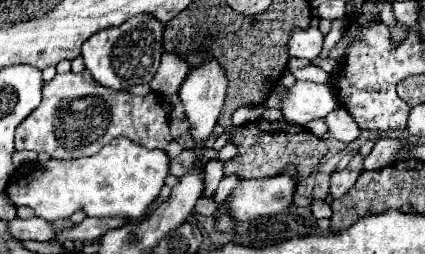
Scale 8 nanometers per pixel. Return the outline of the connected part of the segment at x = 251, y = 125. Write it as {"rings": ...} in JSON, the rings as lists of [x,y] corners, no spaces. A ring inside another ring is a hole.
{"rings":[[[284,120],[246,122],[238,128],[232,128],[230,134],[232,134],[230,142],[238,148],[238,154],[232,160],[224,162],[224,176],[234,174],[238,178],[264,178],[268,174],[282,174],[286,166],[294,166],[296,168],[294,180],[300,182],[302,178],[310,176],[318,162],[328,154],[328,144],[324,138],[310,134],[304,126],[296,126]]]}

